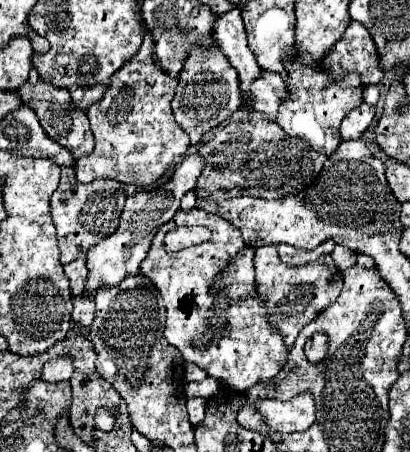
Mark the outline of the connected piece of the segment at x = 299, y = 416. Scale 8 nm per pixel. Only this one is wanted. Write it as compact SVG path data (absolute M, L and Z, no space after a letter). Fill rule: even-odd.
M299 394L289 402L265 398L257 404L257 410L263 420L279 432L307 430L315 422L315 402L311 394Z

